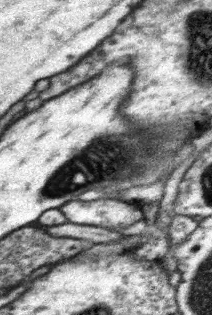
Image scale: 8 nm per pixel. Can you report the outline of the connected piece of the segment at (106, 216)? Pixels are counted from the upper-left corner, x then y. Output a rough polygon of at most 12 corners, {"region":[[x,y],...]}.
{"region":[[78,199],[59,207],[67,222],[124,228],[144,220],[138,205]]}

